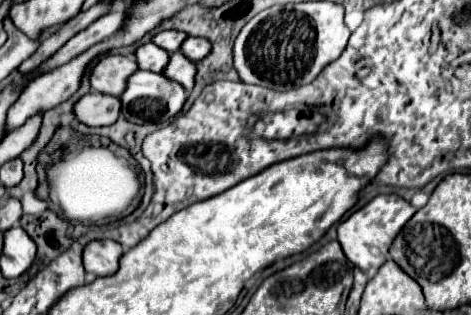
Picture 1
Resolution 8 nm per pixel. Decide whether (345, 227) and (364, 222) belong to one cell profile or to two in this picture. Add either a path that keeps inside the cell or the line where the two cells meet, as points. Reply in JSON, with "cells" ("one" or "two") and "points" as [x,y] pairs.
{"cells":"one","points":[[351,222]]}

